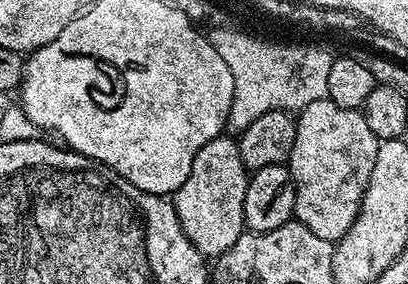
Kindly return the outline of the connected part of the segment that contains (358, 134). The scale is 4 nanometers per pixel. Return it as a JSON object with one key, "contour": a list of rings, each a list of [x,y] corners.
{"contour":[[[325,99],[310,101],[299,110],[294,147],[286,162],[296,185],[295,220],[310,227],[318,239],[333,243],[343,239],[360,210],[380,142],[360,109],[338,107],[338,103]]]}

